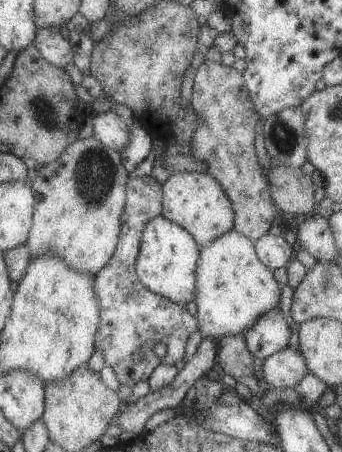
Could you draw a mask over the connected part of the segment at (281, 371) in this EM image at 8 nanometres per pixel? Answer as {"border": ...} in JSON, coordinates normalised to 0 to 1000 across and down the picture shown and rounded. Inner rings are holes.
{"border":[[[833,765],[766,799],[772,841],[792,856],[860,858],[904,825],[877,774]]]}

